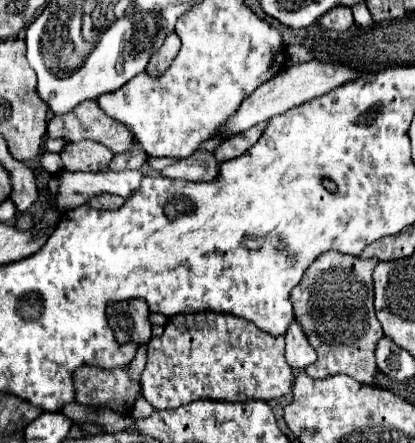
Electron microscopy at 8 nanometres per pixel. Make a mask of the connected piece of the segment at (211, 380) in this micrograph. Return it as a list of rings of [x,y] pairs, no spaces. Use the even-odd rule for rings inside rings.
[[[176,314],[164,334],[148,344],[148,362],[140,378],[142,396],[156,410],[172,410],[200,398],[248,402],[278,400],[294,384],[284,356],[284,336],[270,336],[256,324],[232,314]]]

